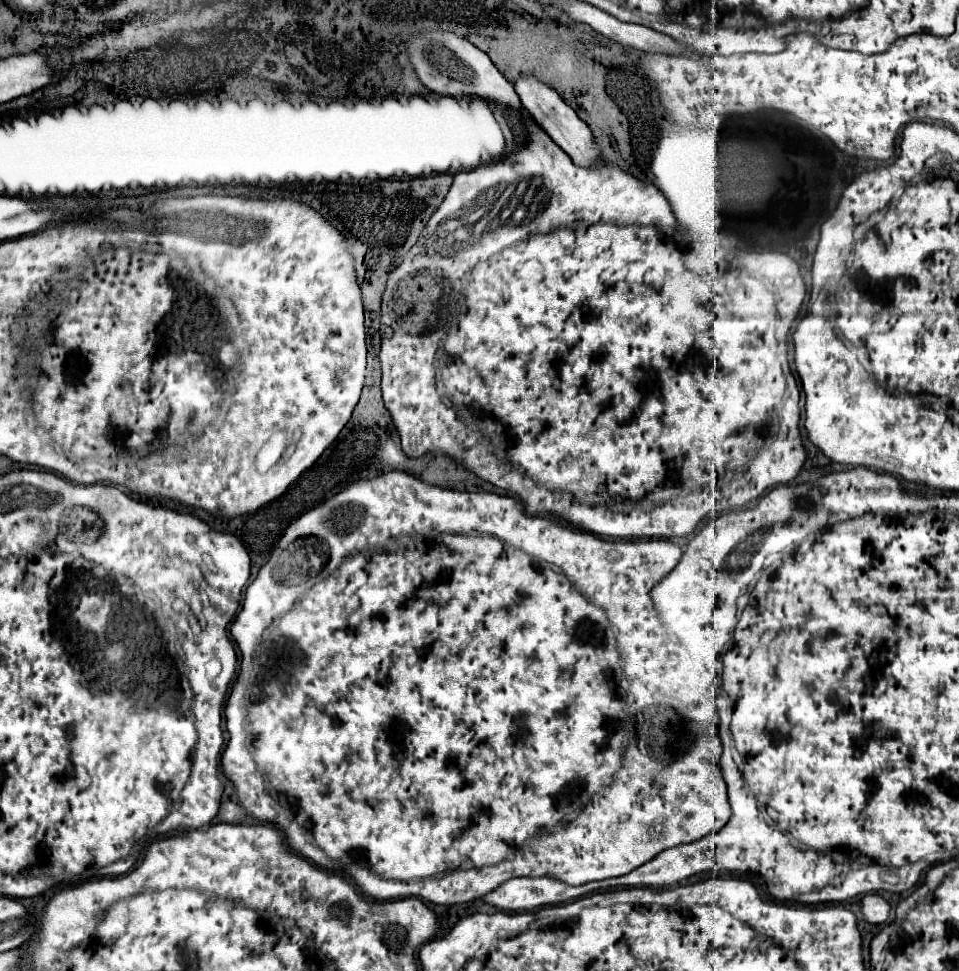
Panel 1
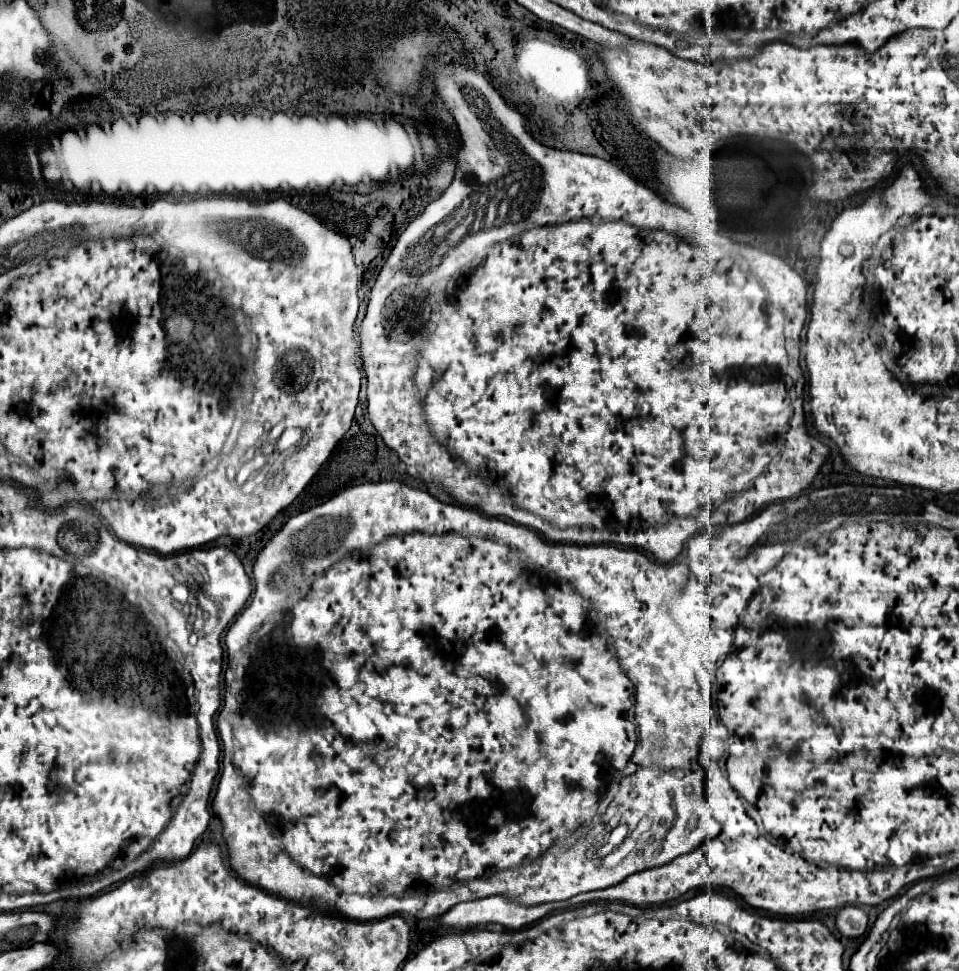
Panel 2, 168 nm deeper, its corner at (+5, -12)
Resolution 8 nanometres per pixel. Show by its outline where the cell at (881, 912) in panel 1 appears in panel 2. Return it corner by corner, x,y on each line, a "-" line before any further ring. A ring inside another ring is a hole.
848,905
848,907
840,909
836,915
836,929
844,937
860,937
860,935
864,935
866,927
868,927
868,917
858,907

